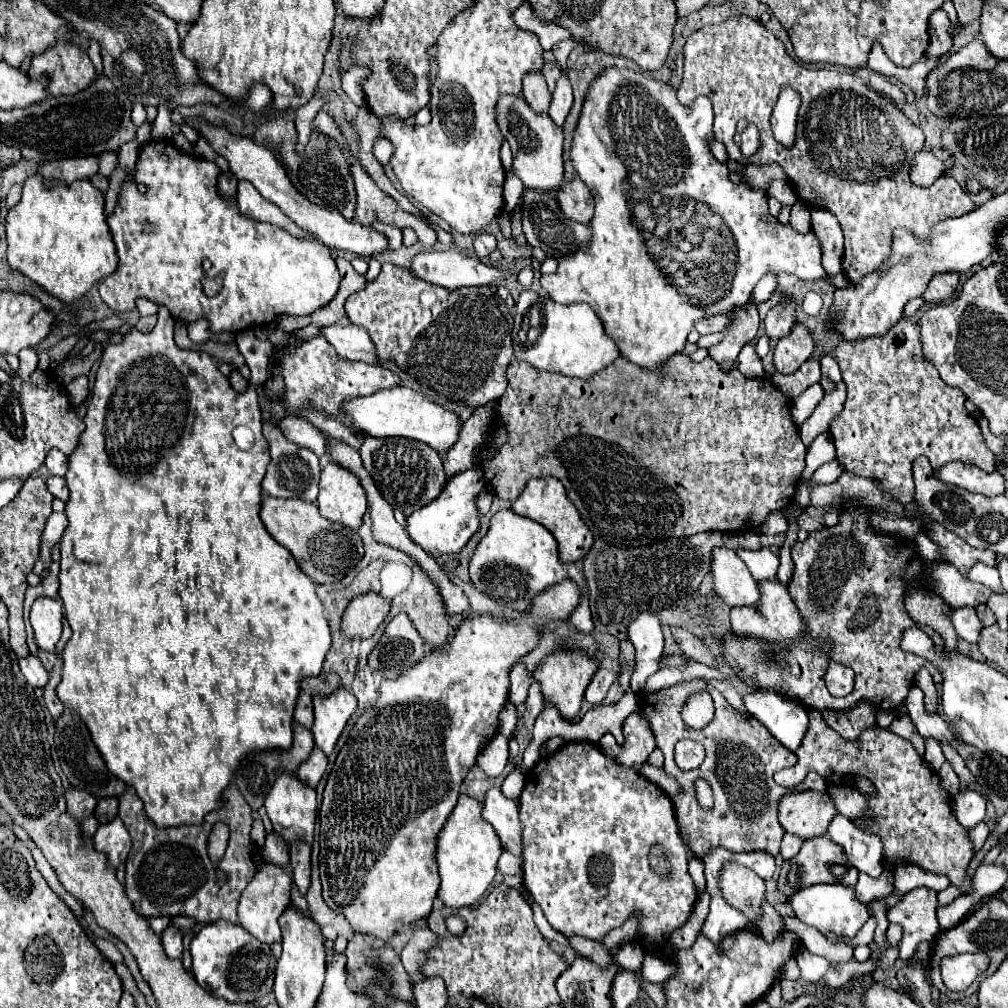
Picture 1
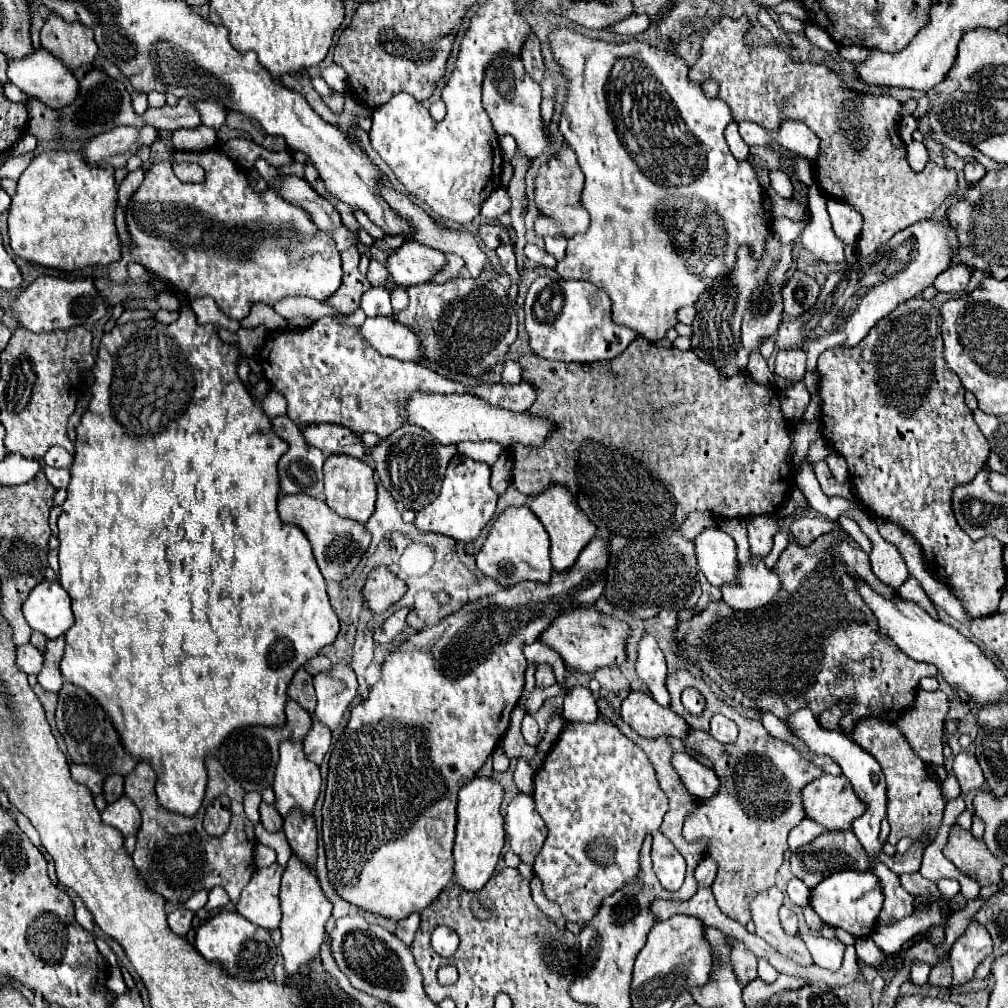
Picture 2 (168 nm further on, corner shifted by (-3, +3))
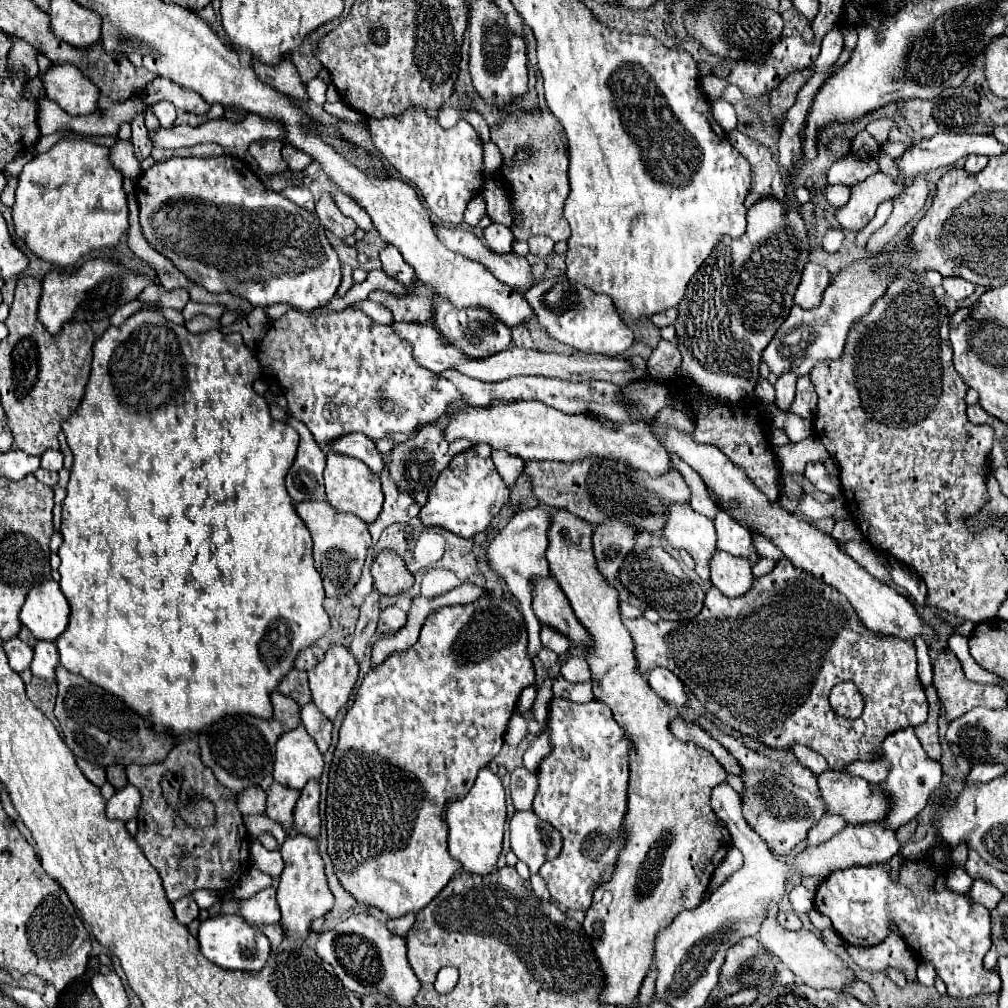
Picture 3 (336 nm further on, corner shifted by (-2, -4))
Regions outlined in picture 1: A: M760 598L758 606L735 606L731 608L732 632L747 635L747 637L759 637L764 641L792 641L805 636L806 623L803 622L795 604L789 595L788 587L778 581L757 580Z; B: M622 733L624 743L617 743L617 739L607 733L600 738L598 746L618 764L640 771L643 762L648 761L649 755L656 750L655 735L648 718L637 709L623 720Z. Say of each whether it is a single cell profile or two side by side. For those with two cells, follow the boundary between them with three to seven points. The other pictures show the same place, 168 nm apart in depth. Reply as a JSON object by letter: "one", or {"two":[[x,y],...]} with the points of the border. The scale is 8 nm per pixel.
{"A":"one","B":"one"}

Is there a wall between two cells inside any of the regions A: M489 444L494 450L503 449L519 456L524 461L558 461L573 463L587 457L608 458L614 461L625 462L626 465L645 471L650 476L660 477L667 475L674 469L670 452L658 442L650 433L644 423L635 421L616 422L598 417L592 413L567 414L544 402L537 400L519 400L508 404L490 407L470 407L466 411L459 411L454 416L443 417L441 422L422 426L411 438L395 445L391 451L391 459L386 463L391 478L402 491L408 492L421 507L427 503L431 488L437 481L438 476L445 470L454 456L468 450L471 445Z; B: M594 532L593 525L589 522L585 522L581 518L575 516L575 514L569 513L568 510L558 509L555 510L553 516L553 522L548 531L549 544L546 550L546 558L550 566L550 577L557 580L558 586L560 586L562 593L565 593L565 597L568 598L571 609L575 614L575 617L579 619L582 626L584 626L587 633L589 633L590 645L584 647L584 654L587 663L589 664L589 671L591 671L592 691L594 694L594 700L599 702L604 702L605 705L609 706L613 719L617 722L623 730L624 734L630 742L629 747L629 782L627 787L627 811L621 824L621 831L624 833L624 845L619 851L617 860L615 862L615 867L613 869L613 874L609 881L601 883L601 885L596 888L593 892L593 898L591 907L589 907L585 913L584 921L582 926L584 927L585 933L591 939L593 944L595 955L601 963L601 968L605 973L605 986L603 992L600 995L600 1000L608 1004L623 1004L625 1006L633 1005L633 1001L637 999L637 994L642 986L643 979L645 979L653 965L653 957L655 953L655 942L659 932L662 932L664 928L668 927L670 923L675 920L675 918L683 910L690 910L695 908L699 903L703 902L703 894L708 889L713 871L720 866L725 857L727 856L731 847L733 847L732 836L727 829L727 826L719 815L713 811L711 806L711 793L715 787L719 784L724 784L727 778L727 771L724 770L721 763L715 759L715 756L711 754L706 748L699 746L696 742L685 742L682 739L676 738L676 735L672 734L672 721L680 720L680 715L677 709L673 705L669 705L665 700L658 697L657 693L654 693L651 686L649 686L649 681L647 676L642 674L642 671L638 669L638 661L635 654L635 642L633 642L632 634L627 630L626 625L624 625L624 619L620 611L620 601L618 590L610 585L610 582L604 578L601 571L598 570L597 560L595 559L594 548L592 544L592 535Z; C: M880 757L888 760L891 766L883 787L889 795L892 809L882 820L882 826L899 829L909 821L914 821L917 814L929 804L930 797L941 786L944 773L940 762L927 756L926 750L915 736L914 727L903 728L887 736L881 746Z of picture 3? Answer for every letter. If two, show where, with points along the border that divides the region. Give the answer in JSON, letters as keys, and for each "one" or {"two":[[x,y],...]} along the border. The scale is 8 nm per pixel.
{"A":{"two":[[441,422],[443,434],[449,441],[464,437],[472,444]]},"B":"one","C":"one"}

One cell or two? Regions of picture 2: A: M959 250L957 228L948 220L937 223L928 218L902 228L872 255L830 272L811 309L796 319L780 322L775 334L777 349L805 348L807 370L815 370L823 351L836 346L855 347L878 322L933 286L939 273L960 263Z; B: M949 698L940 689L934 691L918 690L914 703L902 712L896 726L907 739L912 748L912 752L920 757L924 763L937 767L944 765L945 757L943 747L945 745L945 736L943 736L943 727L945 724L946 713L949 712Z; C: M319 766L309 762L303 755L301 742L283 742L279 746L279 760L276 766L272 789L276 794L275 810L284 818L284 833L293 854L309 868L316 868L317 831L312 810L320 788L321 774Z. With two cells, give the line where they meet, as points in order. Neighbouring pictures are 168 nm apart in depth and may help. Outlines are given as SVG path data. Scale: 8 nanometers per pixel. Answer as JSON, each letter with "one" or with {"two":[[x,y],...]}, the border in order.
{"A":"one","B":"one","C":{"two":[[311,814],[293,809],[284,818]]}}

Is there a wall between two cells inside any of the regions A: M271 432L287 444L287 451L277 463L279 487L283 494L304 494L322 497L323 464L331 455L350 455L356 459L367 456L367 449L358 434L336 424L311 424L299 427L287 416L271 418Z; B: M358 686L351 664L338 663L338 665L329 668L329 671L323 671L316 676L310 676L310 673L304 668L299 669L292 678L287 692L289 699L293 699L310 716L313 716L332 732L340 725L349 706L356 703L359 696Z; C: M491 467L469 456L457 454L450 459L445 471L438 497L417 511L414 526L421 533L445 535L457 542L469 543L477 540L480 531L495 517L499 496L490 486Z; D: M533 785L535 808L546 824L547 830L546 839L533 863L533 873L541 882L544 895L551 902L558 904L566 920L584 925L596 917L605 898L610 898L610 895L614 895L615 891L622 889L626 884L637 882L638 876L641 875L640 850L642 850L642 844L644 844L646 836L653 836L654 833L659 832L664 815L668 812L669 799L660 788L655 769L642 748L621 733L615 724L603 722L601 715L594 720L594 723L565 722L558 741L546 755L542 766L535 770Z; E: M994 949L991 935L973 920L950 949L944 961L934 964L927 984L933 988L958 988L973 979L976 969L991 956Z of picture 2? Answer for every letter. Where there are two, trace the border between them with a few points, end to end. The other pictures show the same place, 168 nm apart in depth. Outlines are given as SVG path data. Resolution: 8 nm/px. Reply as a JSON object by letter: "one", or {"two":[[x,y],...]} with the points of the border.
{"A":{"two":[[301,427],[300,430],[303,438],[310,445],[315,446],[325,457]]},"B":{"two":[[313,676],[312,683],[316,697],[313,715]]},"C":"one","D":"one","E":{"two":[[948,955],[952,969],[953,987]]}}

